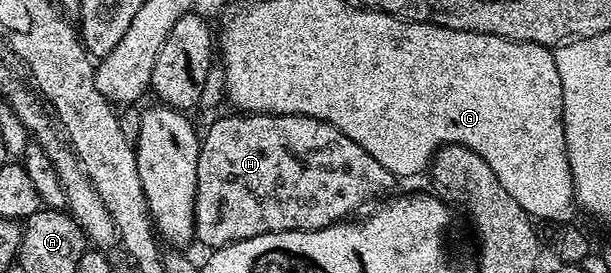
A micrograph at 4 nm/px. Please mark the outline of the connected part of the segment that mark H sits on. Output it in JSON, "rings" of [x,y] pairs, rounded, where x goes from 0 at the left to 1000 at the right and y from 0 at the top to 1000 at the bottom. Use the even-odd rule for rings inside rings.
{"rings":[[[378,410],[368,425],[355,429],[354,443],[332,480],[327,524],[327,568],[324,571],[324,674],[321,678],[321,853],[319,868],[339,908],[368,901],[394,886],[416,864],[429,864],[442,850],[468,850],[470,842],[525,842],[543,828],[550,813],[560,813],[578,795],[576,784],[588,755],[596,755],[614,711],[635,718],[650,692],[651,656],[645,648],[592,527],[579,527],[573,498],[553,484],[538,447],[529,447],[519,432],[502,432],[493,418],[408,418],[404,410]]]}

